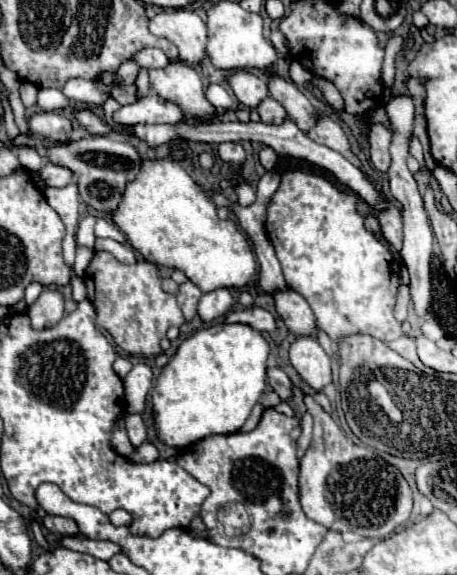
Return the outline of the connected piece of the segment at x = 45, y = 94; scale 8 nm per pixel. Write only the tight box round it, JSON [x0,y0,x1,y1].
[38,89,70,111]

